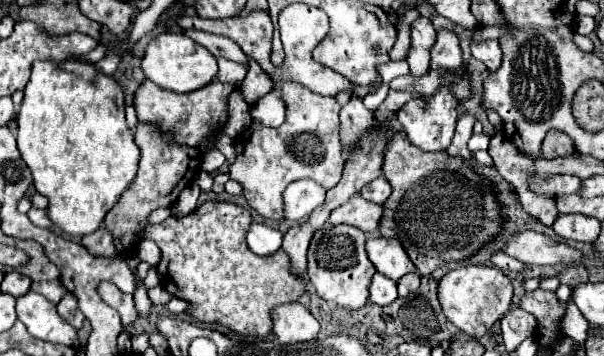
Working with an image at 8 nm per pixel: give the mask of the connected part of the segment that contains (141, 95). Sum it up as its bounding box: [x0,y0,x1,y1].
[133,79,233,147]

